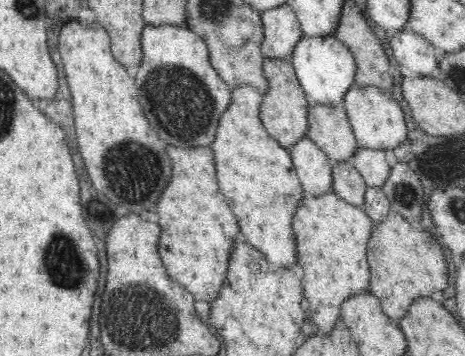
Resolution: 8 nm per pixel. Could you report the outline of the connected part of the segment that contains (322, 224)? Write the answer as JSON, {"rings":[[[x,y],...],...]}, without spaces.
{"rings":[[[329,191],[322,195],[303,195],[292,218],[297,264],[301,267],[302,294],[321,334],[328,335],[341,317],[341,306],[354,294],[369,291],[370,270],[366,251],[374,223],[364,208],[354,206]]]}

